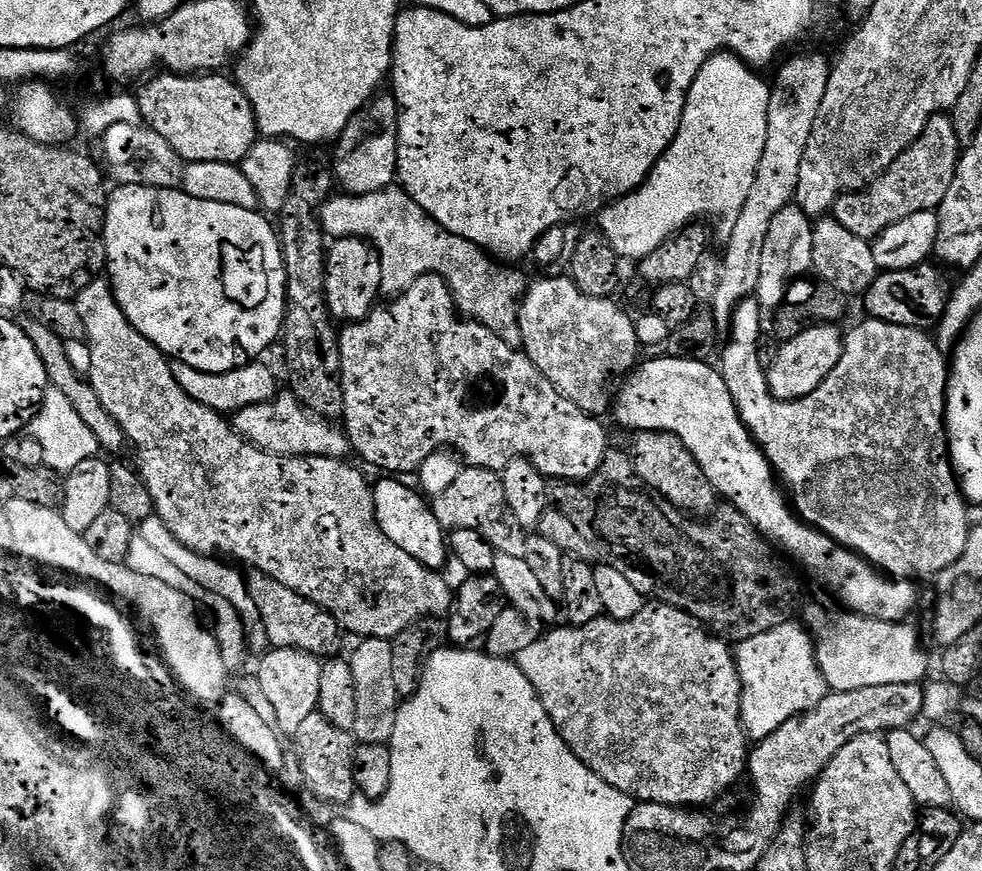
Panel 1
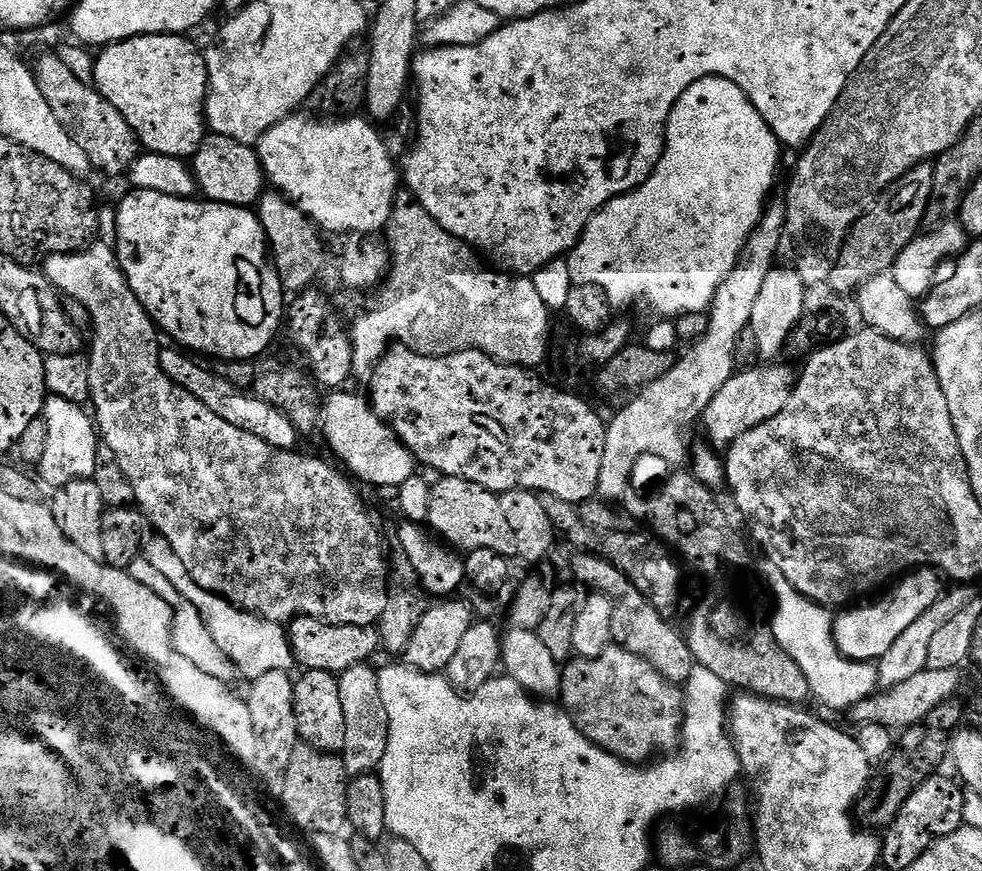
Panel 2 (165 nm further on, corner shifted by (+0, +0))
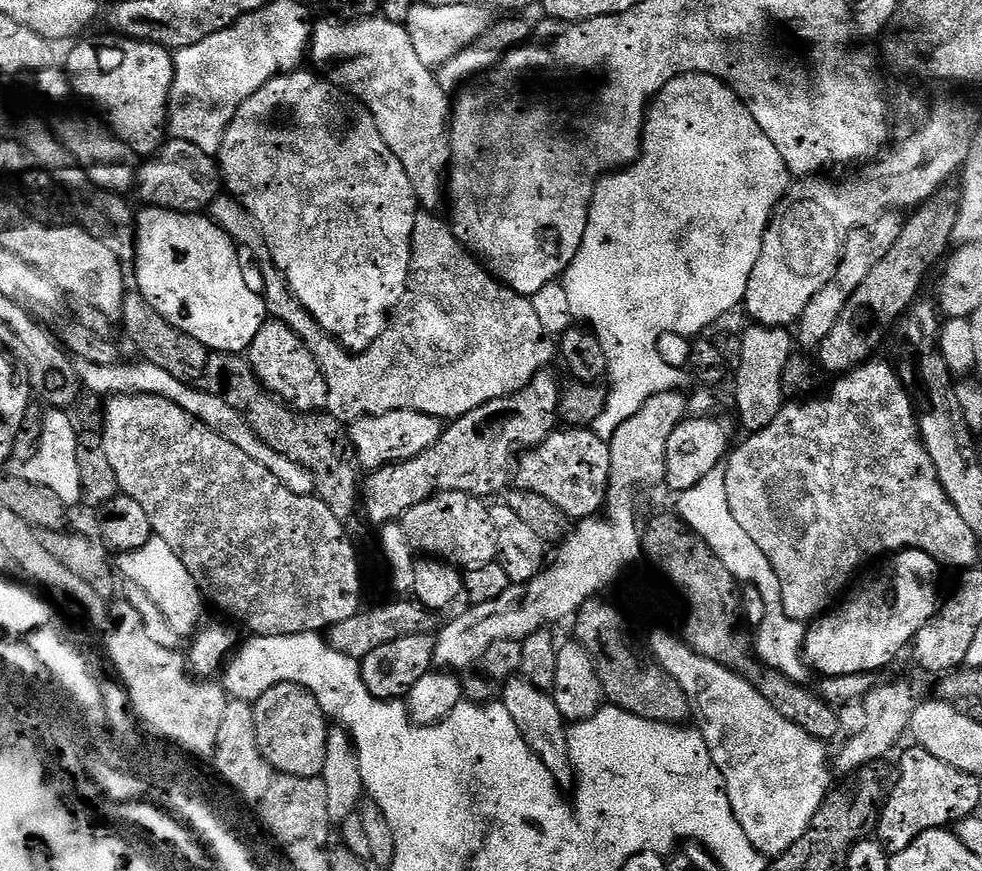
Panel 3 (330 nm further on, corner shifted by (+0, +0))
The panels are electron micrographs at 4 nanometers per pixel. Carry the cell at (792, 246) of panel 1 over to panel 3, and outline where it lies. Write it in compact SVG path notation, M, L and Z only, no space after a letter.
M751 326L740 336L741 358L736 372L736 406L749 433L760 432L778 416L786 403L782 370L794 354L794 336L788 328Z

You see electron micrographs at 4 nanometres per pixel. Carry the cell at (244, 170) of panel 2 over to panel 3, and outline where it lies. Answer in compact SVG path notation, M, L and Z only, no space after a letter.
M172 138L167 141L155 153L154 158L148 158L139 165L138 168L138 192L144 199L143 203L148 206L158 208L169 208L175 212L196 212L207 209L214 201L222 195L222 177L220 175L220 165L215 155L198 150L190 142Z

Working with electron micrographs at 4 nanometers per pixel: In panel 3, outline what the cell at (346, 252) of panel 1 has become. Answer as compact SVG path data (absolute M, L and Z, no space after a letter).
M265 319L258 334L254 334L254 342L248 347L246 359L261 384L297 412L317 412L327 407L328 386L314 354L310 354L298 334L294 334L294 330L280 320Z

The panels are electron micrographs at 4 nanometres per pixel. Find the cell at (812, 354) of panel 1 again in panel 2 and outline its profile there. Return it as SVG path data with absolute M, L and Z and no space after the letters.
M757 366L737 371L726 382L726 386L722 386L718 394L714 394L702 415L702 424L704 422L704 428L713 440L711 443L717 449L727 449L742 434L746 434L751 428L762 426L786 406L786 402L792 397L794 372L792 376L788 368L772 367L776 366Z

